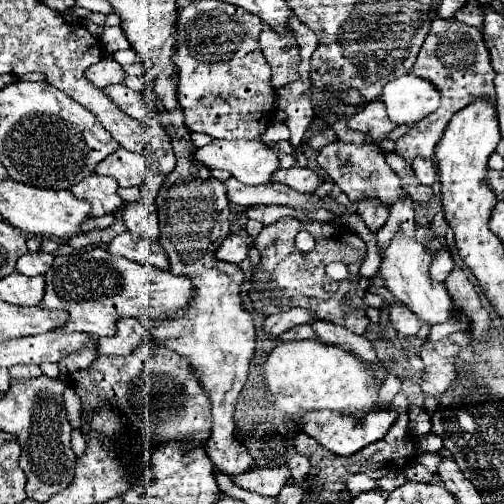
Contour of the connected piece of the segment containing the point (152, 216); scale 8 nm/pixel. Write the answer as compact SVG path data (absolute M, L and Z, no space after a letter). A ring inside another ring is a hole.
M127 203L121 211L121 217L127 225L127 231L137 233L145 239L157 241L159 237L159 223L157 223L157 211L153 205L145 203Z

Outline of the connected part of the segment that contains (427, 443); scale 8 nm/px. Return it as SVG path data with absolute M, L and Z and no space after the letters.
M427 433L427 435L419 437L417 439L417 445L419 445L421 451L431 451L431 453L435 453L435 451L439 451L443 447L441 437L437 437L435 433Z

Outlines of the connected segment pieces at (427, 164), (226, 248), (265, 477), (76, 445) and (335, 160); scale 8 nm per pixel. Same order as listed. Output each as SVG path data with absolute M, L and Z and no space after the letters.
M415 159L411 167L413 167L413 171L415 171L421 185L431 187L435 183L435 165L433 165L431 159L429 161L427 159Z
M229 235L229 239L223 241L223 245L217 249L217 259L229 261L229 263L241 263L245 261L249 253L249 245L241 235Z
M279 467L279 469L251 469L231 479L245 491L255 491L263 497L277 497L281 487L289 481L289 477L291 477L289 469Z
M72 429L71 447L77 458L81 458L86 450L86 442L80 429Z
M333 141L321 149L321 153L317 155L317 163L341 187L341 191L345 191L349 195L349 199L373 197L387 205L393 205L403 195L403 187L401 187L401 179L387 165L385 157L387 157L387 153L375 143Z

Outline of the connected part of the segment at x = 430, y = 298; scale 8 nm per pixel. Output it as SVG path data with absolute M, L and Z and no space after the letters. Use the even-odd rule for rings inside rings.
M397 233L397 235L393 235L389 247L383 249L379 275L381 275L383 283L385 283L385 287L403 305L407 305L421 321L425 321L429 325L435 325L435 323L443 323L443 321L453 317L453 313L451 313L453 303L451 303L451 297L449 297L445 285L431 279L429 267L431 267L431 253L425 249L425 245L421 245L413 237Z

